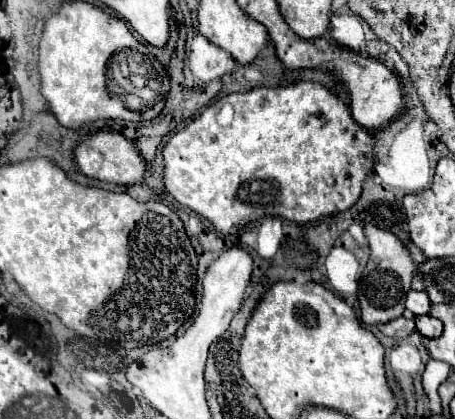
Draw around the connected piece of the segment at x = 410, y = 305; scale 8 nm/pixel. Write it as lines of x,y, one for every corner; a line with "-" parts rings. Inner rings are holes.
409,291
407,303
405,303
407,311
411,311
413,315
427,315
429,305
431,305
431,301
429,301
425,291

